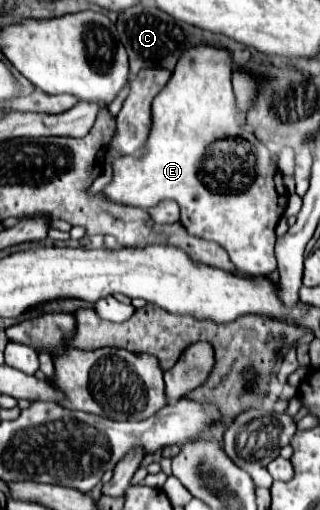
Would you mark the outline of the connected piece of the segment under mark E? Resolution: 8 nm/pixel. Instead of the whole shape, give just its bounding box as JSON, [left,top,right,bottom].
[104,44,288,276]

